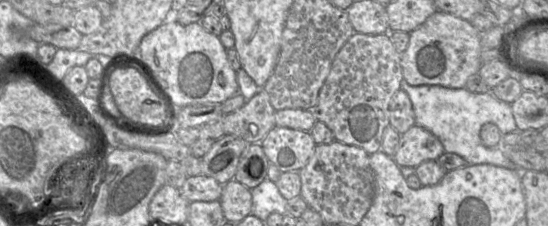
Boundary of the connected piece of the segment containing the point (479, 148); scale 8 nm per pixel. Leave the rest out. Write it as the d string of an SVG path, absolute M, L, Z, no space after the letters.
M403 79L401 89L408 94L412 102L415 124L434 134L442 143L445 152L460 155L466 160L468 165L492 164L512 170L518 169L506 156L506 151L503 147L486 147L480 138L481 127L489 122L494 123L503 135L518 131L511 104L498 99L491 91L474 93L465 87L412 86Z

